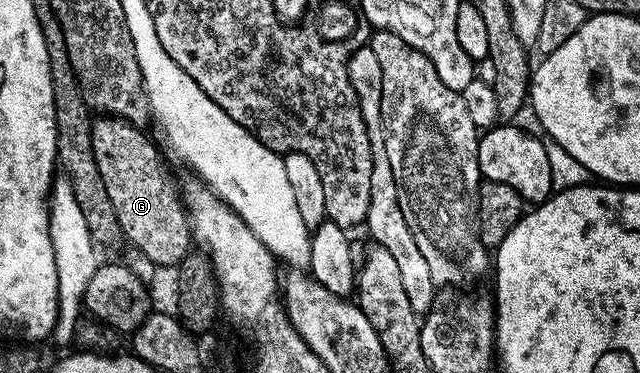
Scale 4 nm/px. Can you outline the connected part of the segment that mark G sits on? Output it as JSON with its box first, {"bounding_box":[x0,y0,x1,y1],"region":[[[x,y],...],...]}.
{"bounding_box":[93,115,193,269],"region":[[[113,115],[93,118],[94,161],[98,161],[98,173],[102,173],[106,193],[114,205],[121,236],[156,263],[157,268],[172,269],[193,250],[192,221],[178,183],[176,187],[159,149],[144,134],[141,128]]]}

